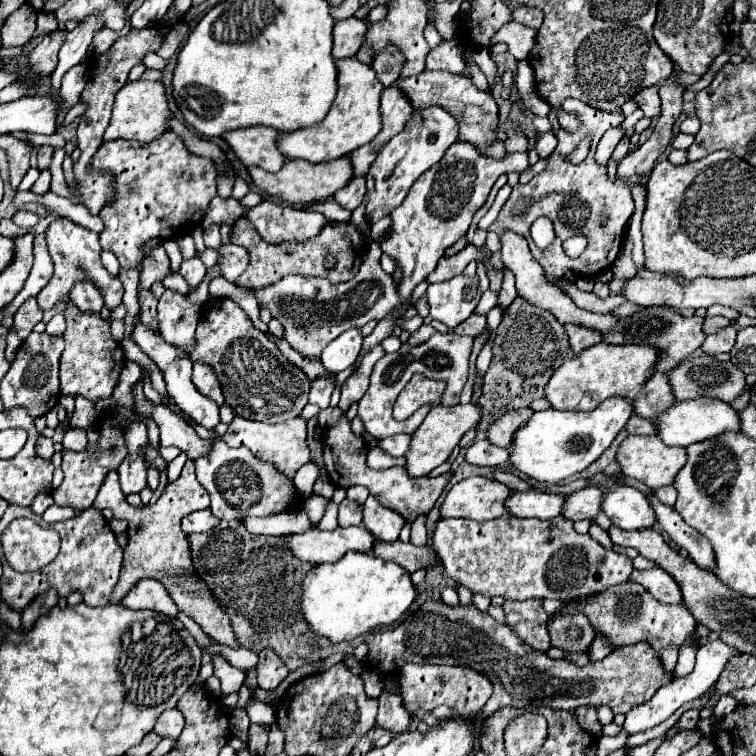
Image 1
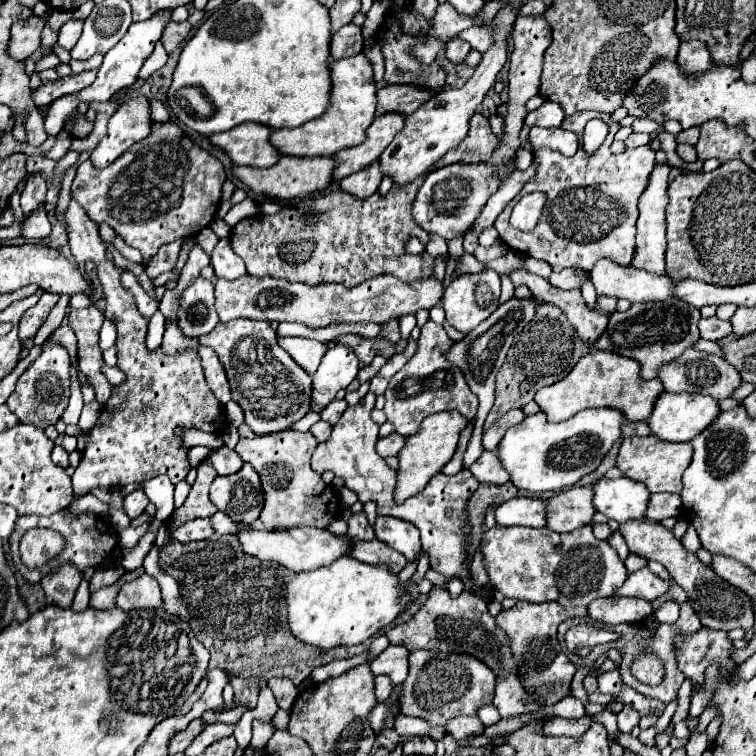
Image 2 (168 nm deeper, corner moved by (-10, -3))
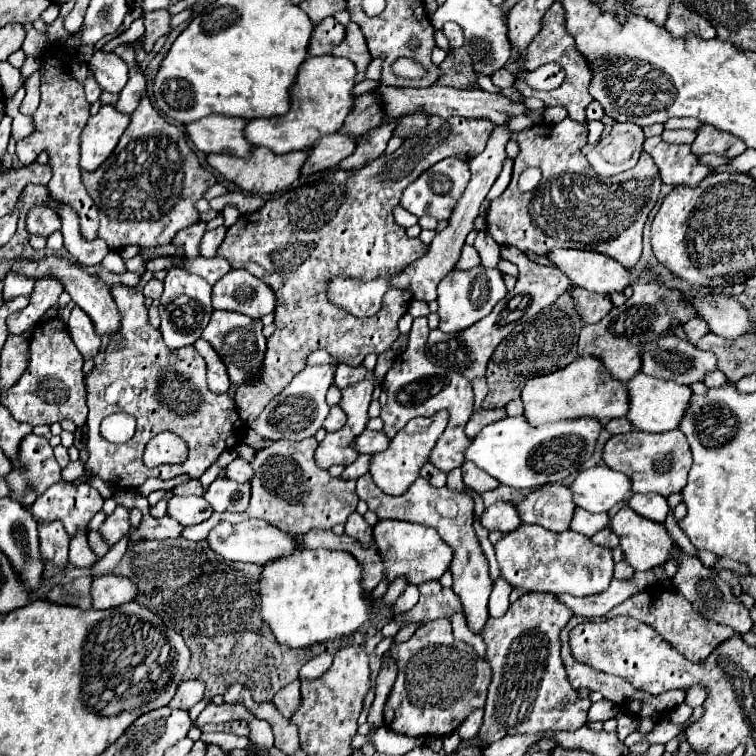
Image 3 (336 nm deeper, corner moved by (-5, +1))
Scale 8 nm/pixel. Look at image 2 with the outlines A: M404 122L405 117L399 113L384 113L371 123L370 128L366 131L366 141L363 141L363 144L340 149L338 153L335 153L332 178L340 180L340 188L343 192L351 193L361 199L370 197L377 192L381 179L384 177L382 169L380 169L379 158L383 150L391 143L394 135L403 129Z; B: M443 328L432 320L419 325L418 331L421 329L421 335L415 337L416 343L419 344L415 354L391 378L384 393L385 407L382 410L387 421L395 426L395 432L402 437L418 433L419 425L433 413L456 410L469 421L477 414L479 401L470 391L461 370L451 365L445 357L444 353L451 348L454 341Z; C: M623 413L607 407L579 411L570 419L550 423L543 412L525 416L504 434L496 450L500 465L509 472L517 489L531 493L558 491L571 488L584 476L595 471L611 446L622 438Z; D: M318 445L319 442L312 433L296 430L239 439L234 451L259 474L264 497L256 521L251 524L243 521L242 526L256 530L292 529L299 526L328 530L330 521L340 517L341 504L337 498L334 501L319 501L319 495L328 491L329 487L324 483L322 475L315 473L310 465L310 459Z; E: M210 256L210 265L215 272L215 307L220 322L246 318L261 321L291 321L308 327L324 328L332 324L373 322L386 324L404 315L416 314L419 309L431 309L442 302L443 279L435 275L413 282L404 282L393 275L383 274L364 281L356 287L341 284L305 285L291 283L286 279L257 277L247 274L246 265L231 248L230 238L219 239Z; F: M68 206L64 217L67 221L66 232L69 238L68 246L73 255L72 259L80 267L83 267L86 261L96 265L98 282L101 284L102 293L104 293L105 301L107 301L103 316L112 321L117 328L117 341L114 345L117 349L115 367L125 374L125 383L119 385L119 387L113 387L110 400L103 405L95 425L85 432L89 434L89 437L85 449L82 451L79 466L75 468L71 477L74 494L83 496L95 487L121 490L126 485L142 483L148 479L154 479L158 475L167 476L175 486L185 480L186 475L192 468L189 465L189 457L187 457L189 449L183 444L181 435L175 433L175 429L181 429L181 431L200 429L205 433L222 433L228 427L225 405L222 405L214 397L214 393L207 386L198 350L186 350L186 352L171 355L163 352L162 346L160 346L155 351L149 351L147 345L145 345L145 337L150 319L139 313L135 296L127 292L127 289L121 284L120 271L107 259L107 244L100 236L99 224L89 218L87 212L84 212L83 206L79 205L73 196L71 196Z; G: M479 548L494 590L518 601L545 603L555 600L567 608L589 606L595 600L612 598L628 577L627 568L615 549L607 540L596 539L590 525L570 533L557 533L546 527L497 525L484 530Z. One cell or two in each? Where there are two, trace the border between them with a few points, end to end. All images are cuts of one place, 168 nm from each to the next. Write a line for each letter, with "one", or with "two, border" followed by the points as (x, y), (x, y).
A: two, border (378, 159), (373, 160), (357, 172), (344, 176), (340, 180)
B: one
C: one
D: one
E: two, border (246, 274), (243, 273), (232, 279), (218, 278)
F: one
G: one

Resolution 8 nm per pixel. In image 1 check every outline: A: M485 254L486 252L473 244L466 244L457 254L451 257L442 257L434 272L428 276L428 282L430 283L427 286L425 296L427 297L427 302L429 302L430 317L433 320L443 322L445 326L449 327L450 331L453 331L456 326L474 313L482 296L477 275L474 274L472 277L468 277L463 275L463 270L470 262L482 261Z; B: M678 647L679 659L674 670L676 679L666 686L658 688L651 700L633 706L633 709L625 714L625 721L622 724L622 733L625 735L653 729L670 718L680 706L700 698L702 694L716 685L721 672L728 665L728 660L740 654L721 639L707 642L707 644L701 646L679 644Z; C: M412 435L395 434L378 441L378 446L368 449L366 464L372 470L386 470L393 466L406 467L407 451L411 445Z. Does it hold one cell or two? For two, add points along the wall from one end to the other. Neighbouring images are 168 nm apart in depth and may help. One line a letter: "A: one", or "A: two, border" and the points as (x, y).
A: two, border (462, 273), (443, 281), (430, 283)
B: two, border (698, 645), (693, 668), (684, 676), (676, 678)
C: two, border (378, 446), (391, 455), (401, 455), (403, 457)

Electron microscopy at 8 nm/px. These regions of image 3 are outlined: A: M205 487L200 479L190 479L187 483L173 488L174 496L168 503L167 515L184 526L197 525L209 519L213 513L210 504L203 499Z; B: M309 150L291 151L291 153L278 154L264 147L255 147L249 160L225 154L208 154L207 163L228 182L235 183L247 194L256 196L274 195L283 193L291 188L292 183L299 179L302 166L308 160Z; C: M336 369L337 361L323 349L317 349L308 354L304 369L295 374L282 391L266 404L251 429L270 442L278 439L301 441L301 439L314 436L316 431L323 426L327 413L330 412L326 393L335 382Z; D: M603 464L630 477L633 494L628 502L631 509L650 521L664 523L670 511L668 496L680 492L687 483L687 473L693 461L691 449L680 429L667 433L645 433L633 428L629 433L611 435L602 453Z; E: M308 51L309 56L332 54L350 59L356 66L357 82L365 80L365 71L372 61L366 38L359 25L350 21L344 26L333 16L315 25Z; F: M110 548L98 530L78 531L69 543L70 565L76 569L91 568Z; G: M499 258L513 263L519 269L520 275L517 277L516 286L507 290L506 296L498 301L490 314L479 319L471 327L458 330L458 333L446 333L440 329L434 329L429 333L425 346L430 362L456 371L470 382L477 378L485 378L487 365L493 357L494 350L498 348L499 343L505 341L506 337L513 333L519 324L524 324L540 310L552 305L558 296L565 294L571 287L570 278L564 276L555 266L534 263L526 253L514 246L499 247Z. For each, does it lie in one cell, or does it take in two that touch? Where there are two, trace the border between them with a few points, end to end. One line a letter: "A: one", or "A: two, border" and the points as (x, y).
A: two, border (174, 496), (196, 495), (202, 497)
B: one
C: two, border (336, 364), (327, 362), (305, 366)
D: two, border (633, 494), (659, 493), (666, 497)
E: two, border (345, 26), (345, 35), (331, 53)
F: two, border (87, 532), (85, 537), (97, 558)
G: one

